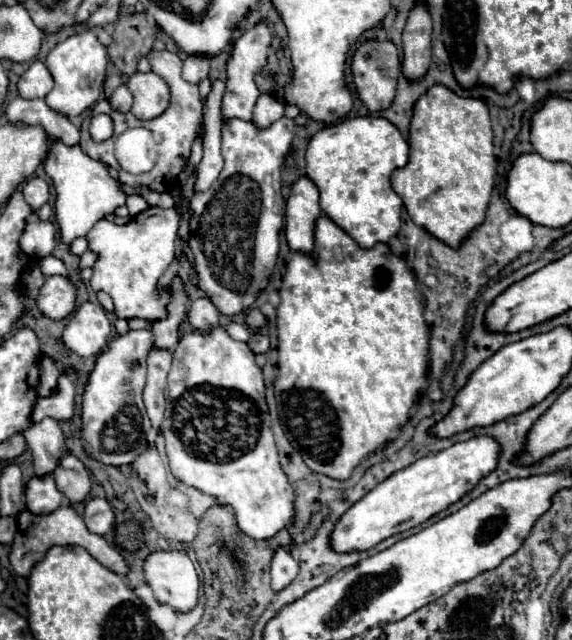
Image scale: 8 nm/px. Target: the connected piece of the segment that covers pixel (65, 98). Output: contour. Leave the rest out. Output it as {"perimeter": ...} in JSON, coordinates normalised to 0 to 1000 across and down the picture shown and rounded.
{"perimeter":[[[145,48],[145,52],[124,55],[121,61],[100,67],[86,80],[82,95],[79,95],[79,102],[86,105],[96,123],[96,136],[79,152],[82,164],[117,183],[142,180],[149,170],[156,170],[173,155],[180,127],[184,127],[184,114],[187,114],[187,98],[191,98],[187,77],[173,67],[166,48]]]}

